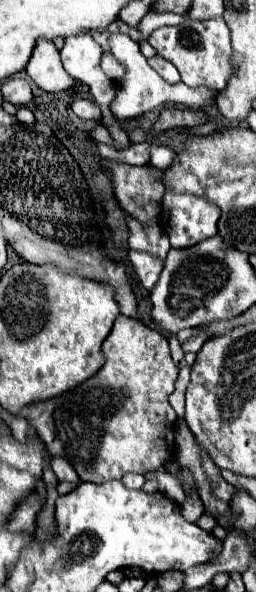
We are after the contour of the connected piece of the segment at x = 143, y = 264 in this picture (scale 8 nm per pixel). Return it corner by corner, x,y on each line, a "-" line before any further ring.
131,251
129,259
131,259
131,263
137,271
137,277
139,277
141,285
151,291
153,285
157,283
157,279
159,279
159,273
163,271
165,261
159,259
157,255
145,253
145,251

